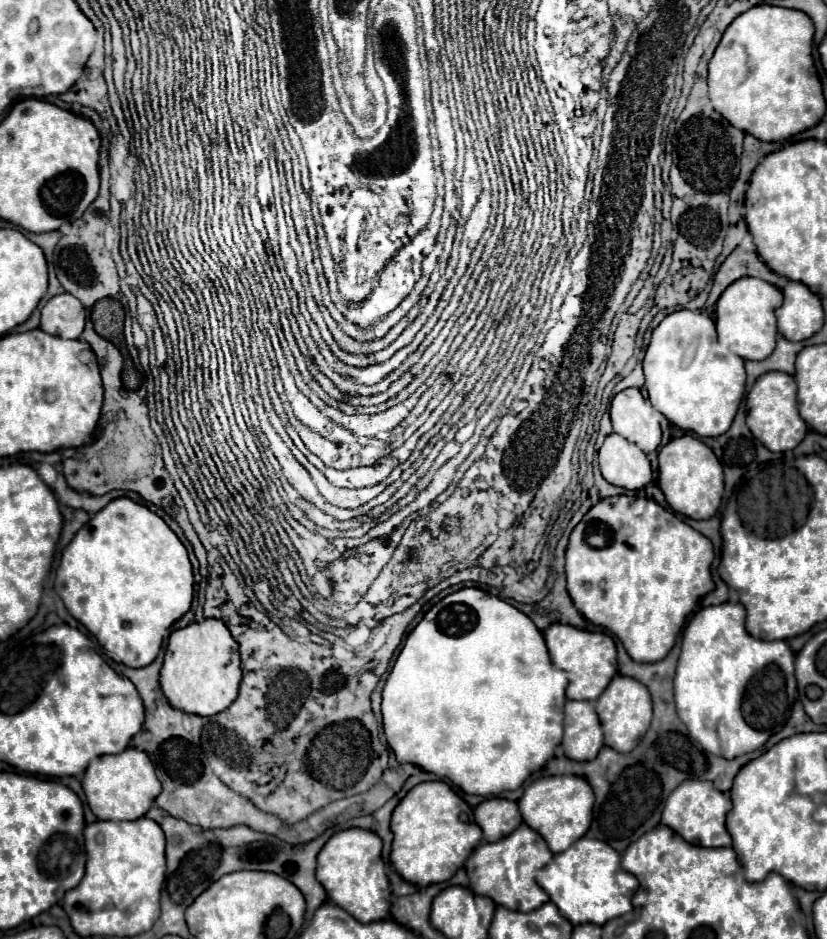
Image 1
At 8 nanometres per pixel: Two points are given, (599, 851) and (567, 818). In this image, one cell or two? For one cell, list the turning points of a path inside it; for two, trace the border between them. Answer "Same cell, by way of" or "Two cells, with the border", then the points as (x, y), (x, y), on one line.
Two cells, with the border (553, 853), (565, 852), (574, 842), (577, 842), (580, 838), (583, 838), (585, 835), (587, 835)

